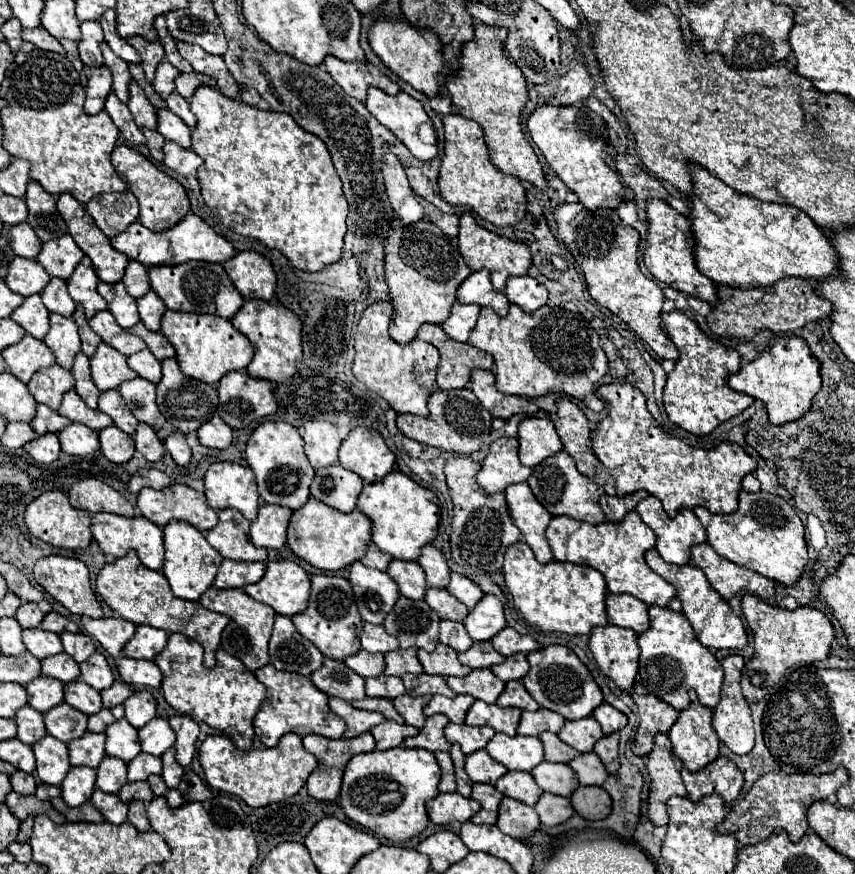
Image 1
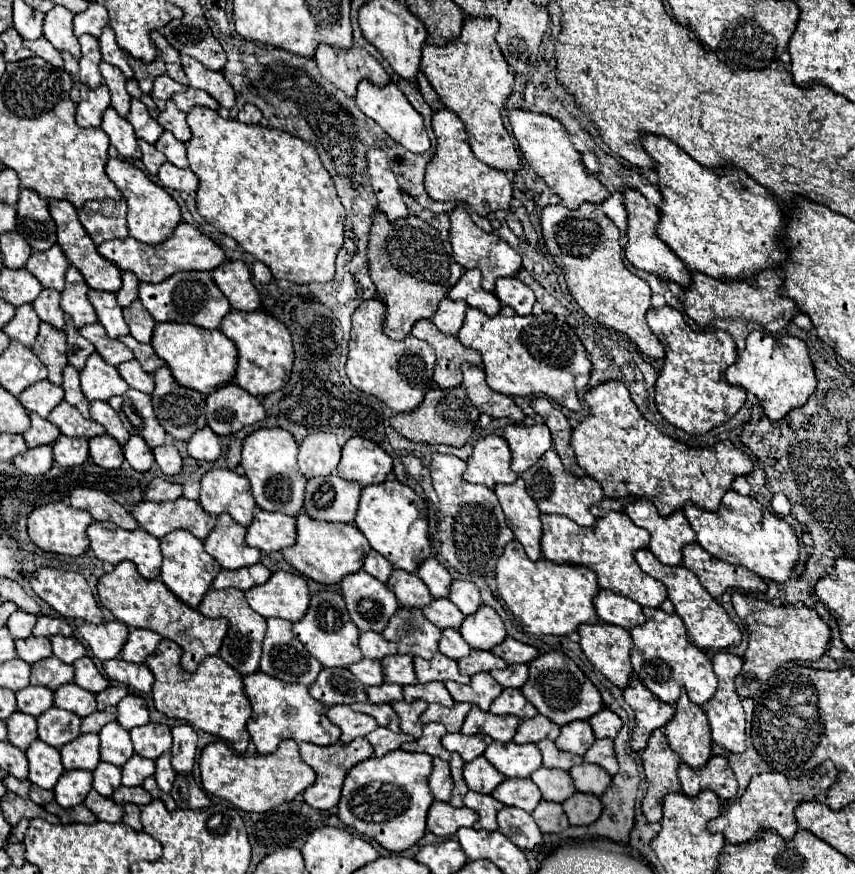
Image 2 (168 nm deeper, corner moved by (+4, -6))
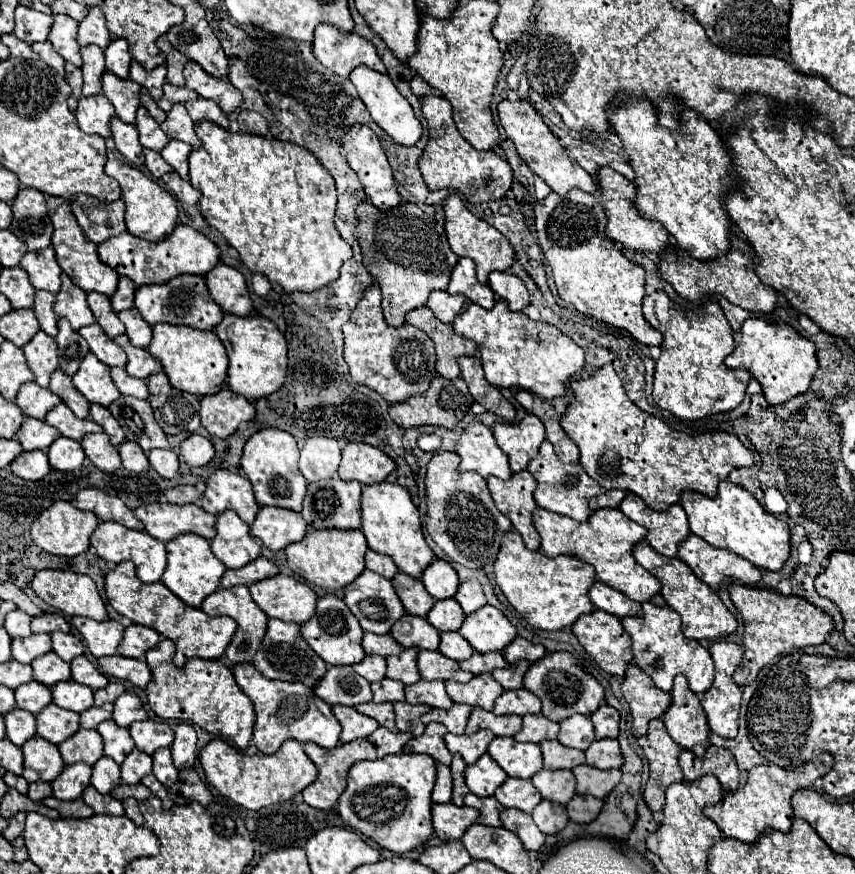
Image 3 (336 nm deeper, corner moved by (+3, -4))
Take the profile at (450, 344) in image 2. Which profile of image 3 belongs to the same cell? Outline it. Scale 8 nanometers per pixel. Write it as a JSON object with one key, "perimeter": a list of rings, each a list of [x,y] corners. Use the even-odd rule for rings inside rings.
{"perimeter":[[[427,306],[409,310],[407,316],[409,324],[423,330],[433,342],[437,350],[437,372],[443,378],[459,378],[459,356],[473,356],[477,350],[477,344],[469,338],[463,338],[453,332],[451,324],[445,324],[433,316],[433,312]]]}

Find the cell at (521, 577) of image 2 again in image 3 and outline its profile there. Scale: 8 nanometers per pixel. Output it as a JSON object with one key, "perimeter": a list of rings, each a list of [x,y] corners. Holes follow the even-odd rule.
{"perimeter":[[[517,532],[503,534],[493,572],[495,582],[507,596],[509,604],[535,628],[561,630],[565,626],[571,626],[579,616],[593,610],[593,604],[587,596],[589,588],[595,582],[593,566],[573,556],[547,558],[539,550],[533,552],[523,546],[523,540]]]}

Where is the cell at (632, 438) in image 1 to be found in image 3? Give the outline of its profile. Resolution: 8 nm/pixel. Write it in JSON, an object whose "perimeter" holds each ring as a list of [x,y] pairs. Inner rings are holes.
{"perimeter":[[[613,364],[601,366],[595,374],[585,380],[573,380],[573,402],[567,406],[561,416],[561,428],[581,450],[581,466],[585,472],[599,482],[605,490],[629,490],[635,492],[649,504],[653,510],[667,510],[671,504],[679,502],[681,492],[693,490],[705,496],[715,496],[717,484],[729,476],[733,468],[753,466],[753,452],[741,444],[735,434],[729,432],[703,432],[703,434],[685,434],[677,432],[655,416],[639,410],[625,394],[619,376],[613,370]]]}

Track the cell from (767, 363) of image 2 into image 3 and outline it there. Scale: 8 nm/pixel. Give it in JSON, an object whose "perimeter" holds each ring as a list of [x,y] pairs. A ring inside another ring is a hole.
{"perimeter":[[[747,318],[741,326],[741,342],[725,358],[729,368],[747,368],[753,378],[763,386],[763,394],[769,404],[783,404],[793,396],[809,390],[811,378],[817,370],[815,344],[803,338],[793,326],[781,320],[765,318]]]}

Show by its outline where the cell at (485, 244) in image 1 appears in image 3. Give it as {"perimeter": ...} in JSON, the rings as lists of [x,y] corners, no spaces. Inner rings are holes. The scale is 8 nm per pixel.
{"perimeter":[[[449,194],[449,196],[443,200],[443,210],[445,210],[445,232],[447,232],[447,240],[449,240],[451,250],[453,250],[457,256],[469,256],[469,258],[475,262],[477,280],[479,280],[481,284],[487,282],[487,276],[489,276],[493,270],[503,272],[503,270],[507,270],[507,268],[513,264],[515,250],[513,250],[513,246],[509,244],[509,240],[507,240],[497,228],[493,228],[491,224],[487,224],[485,220],[473,216],[457,194]]]}

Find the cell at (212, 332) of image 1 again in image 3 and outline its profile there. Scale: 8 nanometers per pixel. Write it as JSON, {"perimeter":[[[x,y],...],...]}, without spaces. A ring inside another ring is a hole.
{"perimeter":[[[157,324],[153,328],[153,340],[147,350],[157,362],[161,362],[171,386],[177,390],[201,398],[207,394],[217,394],[227,384],[227,354],[215,332],[203,332],[189,326]]]}

